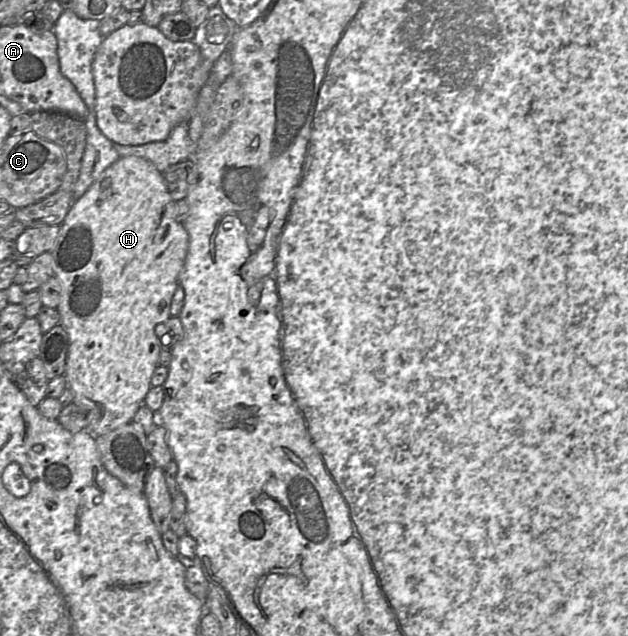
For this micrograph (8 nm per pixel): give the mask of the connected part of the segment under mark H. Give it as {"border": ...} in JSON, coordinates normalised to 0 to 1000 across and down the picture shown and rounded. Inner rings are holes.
{"border":[[[191,247],[183,256],[166,267],[159,278],[143,292],[135,305],[113,322],[91,373],[81,399],[86,406],[86,434],[97,450],[97,473],[89,484],[96,494],[96,509],[110,528],[110,552],[104,593],[107,608],[118,616],[118,634],[137,645],[140,653],[140,678],[150,686],[159,686],[210,664],[213,651],[225,637],[240,608],[240,593],[253,574],[255,538],[247,525],[247,516],[263,508],[271,497],[271,478],[280,453],[287,448],[290,426],[298,398],[298,368],[295,351],[279,343],[279,318],[271,308],[260,272],[237,253],[218,247]]]}

